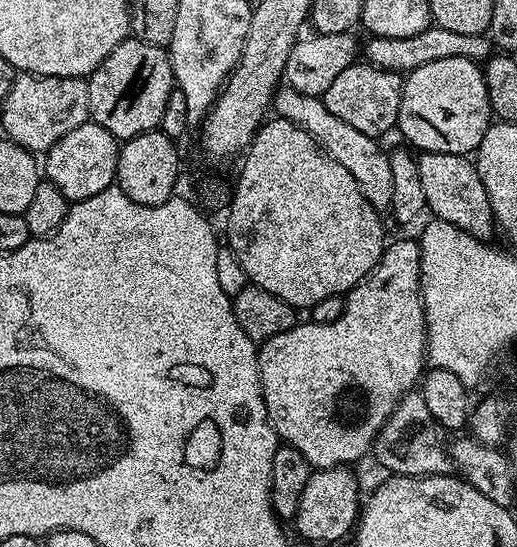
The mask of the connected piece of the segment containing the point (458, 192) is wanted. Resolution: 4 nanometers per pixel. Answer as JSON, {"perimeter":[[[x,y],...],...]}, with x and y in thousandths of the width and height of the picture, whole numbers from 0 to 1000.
{"perimeter":[[[820,276],[809,293],[826,386],[841,391],[836,395],[847,406],[884,411],[888,422],[907,426],[917,437],[948,439],[948,430],[961,422],[957,386],[950,378],[946,353],[938,353],[925,303],[905,285],[843,276]]]}

